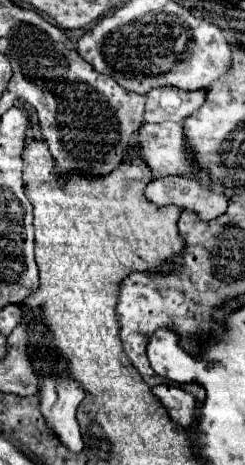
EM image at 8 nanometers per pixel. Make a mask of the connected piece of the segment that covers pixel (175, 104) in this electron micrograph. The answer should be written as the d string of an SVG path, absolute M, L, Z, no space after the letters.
M158 88L146 94L146 122L184 122L188 114L194 114L198 106L206 104L206 90L174 90Z

